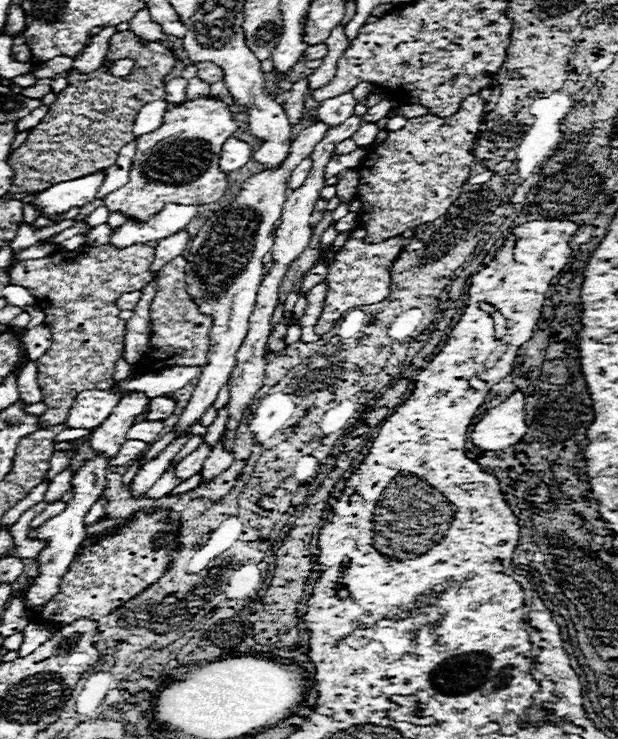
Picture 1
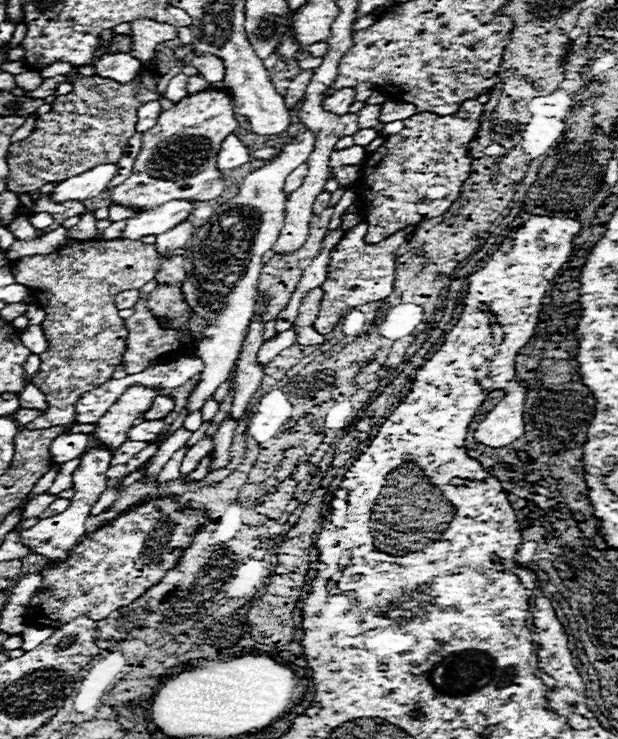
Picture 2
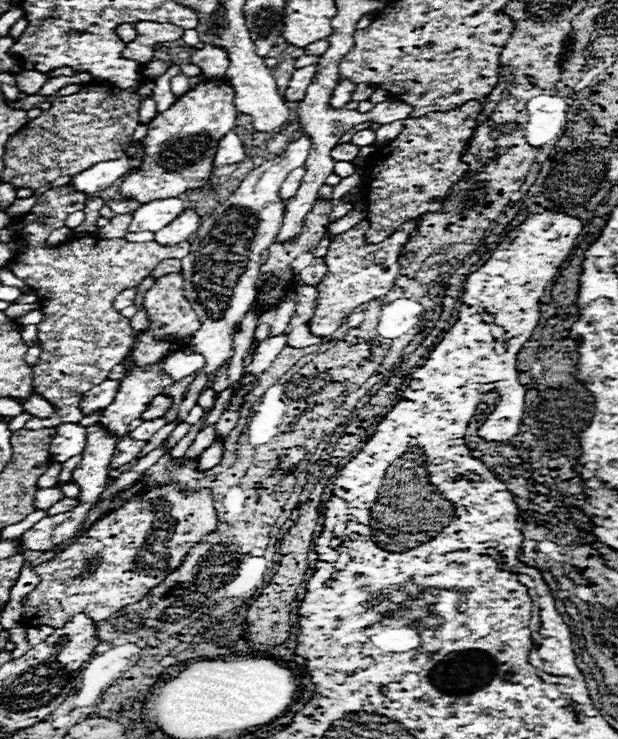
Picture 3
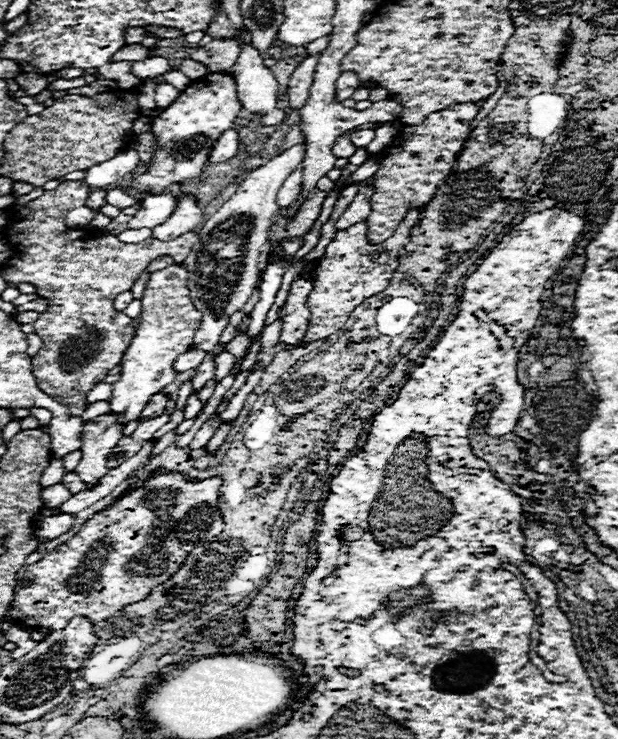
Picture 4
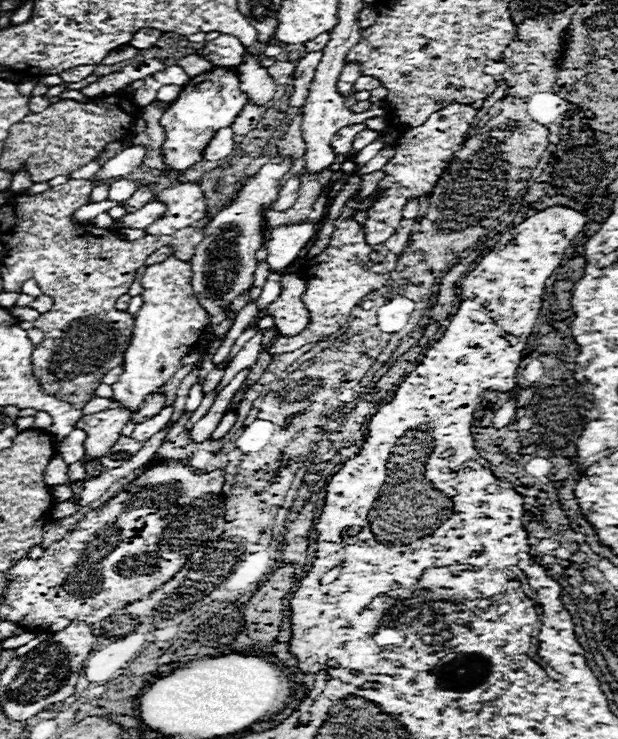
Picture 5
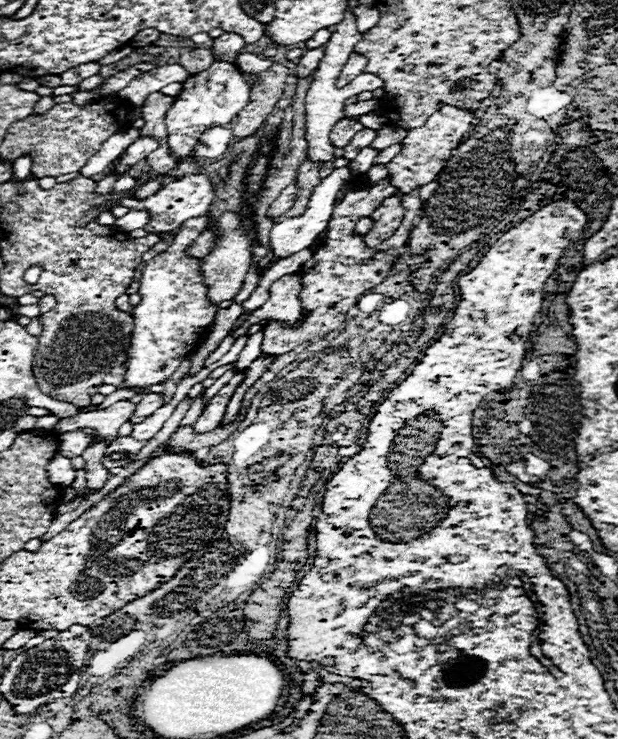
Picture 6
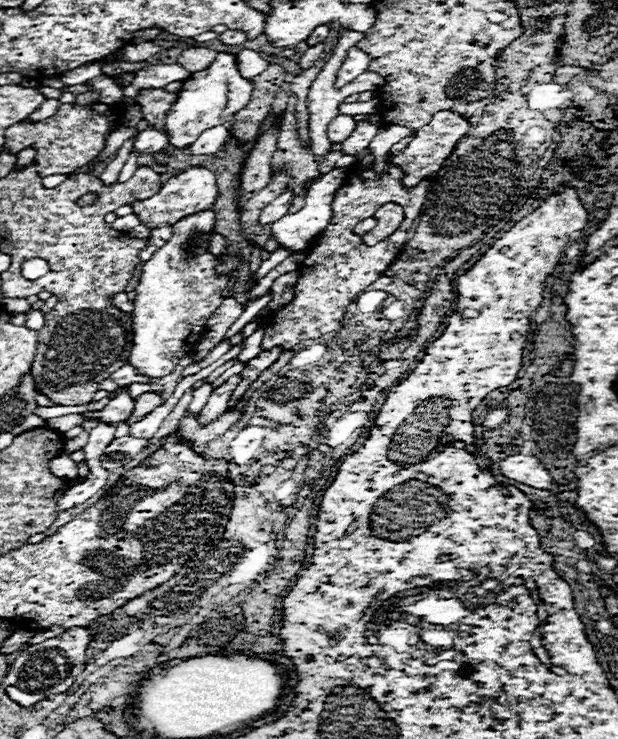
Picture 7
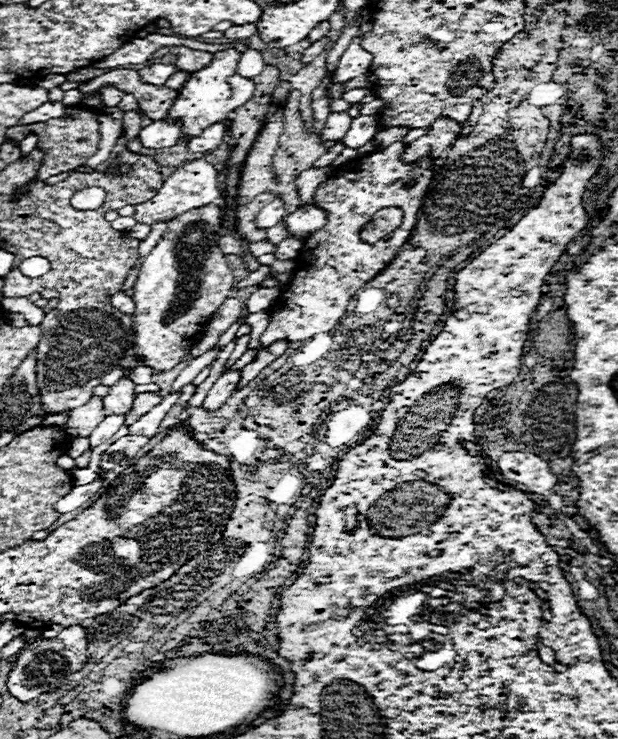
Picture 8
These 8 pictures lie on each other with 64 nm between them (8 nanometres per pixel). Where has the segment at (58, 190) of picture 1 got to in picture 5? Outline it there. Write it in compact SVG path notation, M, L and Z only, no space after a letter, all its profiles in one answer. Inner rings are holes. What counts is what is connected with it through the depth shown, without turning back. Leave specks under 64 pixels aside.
M130 146L122 152L118 152L114 158L110 158L108 162L102 164L102 168L94 174L94 182L110 182L116 178L124 178L126 174L130 174L134 168L138 168L144 160L146 148L142 146Z

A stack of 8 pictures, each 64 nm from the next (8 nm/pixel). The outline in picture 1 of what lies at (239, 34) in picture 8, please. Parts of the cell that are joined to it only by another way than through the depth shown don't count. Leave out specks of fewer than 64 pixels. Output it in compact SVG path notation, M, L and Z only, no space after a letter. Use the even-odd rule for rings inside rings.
M200 62L196 64L196 68L198 68L198 78L206 84L216 84L224 80L224 72L212 62Z

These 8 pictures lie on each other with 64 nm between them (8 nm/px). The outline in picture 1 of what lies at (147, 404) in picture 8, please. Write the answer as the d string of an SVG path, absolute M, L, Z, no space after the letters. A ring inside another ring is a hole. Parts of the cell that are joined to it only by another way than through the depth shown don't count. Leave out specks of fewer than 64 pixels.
M158 396L158 398L152 398L150 404L148 404L148 414L146 414L147 420L166 420L176 408L176 402L172 398L166 398L166 396Z

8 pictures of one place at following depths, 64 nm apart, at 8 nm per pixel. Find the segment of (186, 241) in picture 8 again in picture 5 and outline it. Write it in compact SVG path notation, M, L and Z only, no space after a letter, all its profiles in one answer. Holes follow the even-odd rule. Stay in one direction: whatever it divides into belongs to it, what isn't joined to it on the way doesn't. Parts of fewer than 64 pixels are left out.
M170 254L170 258L162 264L148 266L144 272L144 304L134 316L134 334L128 350L124 352L124 372L120 374L120 380L112 384L112 402L116 402L118 406L128 406L132 414L142 406L148 394L154 394L176 374L176 370L180 368L180 358L194 350L200 330L208 324L208 314L198 304L190 280L190 264L174 258L174 254Z

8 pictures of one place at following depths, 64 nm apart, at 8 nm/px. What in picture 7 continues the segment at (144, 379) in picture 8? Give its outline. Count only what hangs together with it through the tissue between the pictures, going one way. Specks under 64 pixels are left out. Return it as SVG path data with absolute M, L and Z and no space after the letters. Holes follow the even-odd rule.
M126 364L126 366L118 368L116 372L112 372L110 378L116 380L120 386L126 386L126 384L132 384L132 382L144 382L144 380L146 380L144 376L138 376L136 370L134 370L130 364Z

